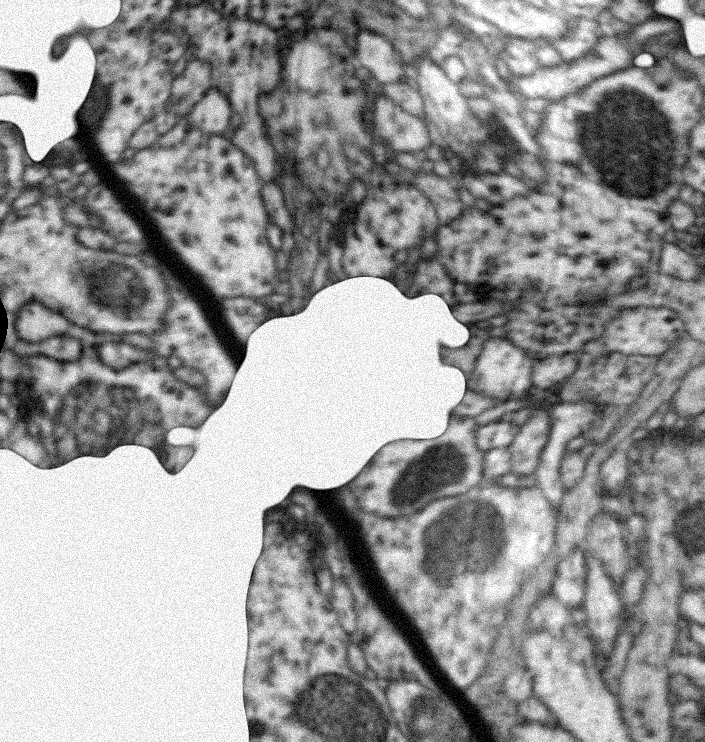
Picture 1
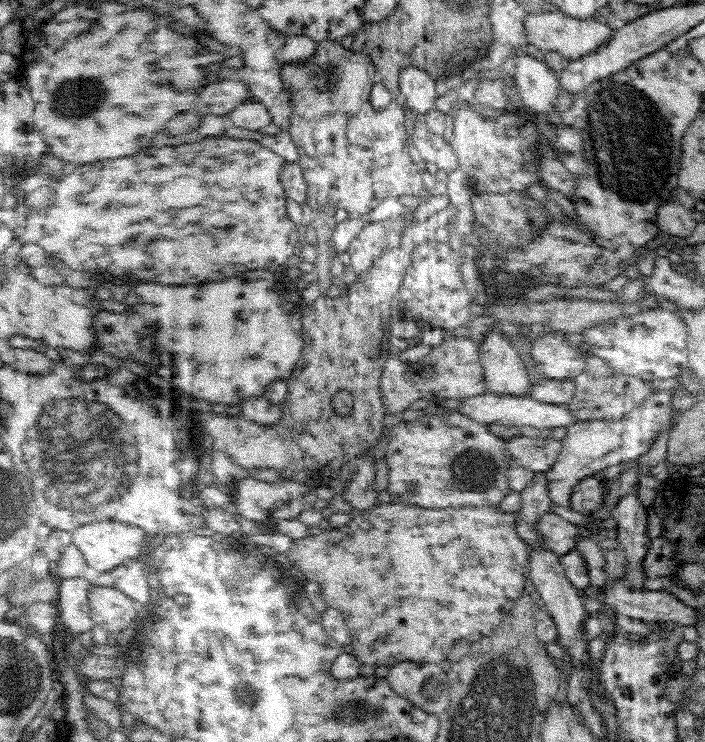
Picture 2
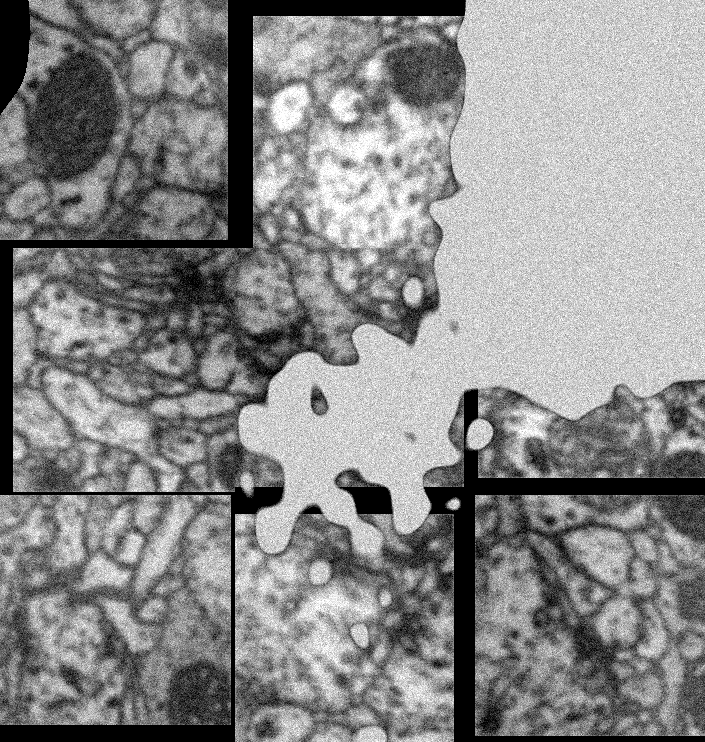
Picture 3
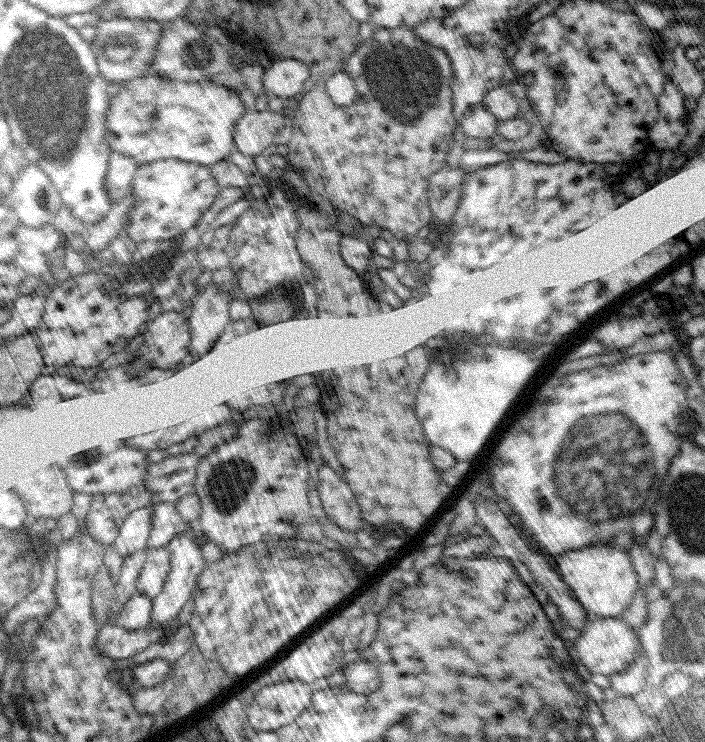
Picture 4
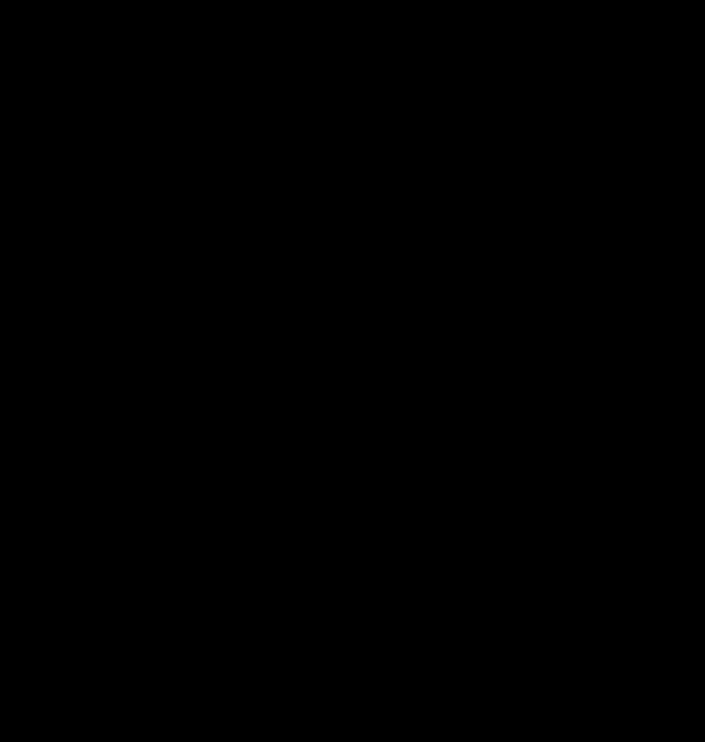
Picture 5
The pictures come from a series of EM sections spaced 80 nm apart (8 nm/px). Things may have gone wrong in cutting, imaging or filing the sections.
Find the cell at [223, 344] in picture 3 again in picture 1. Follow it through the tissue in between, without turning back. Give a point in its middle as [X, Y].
[502, 374]

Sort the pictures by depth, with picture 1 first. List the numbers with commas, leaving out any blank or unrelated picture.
1, 2, 3, 4

